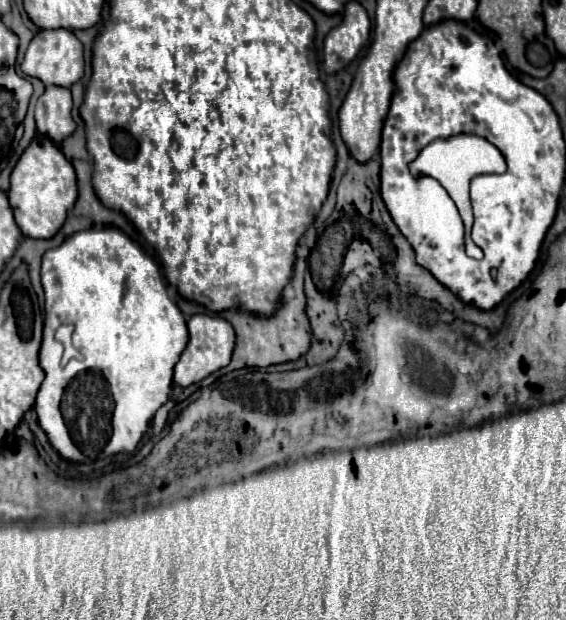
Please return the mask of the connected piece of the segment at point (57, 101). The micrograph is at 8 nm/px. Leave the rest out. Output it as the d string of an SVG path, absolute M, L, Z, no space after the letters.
M47 86L35 106L37 132L47 136L57 146L61 146L61 142L75 132L71 108L73 102L69 88Z

